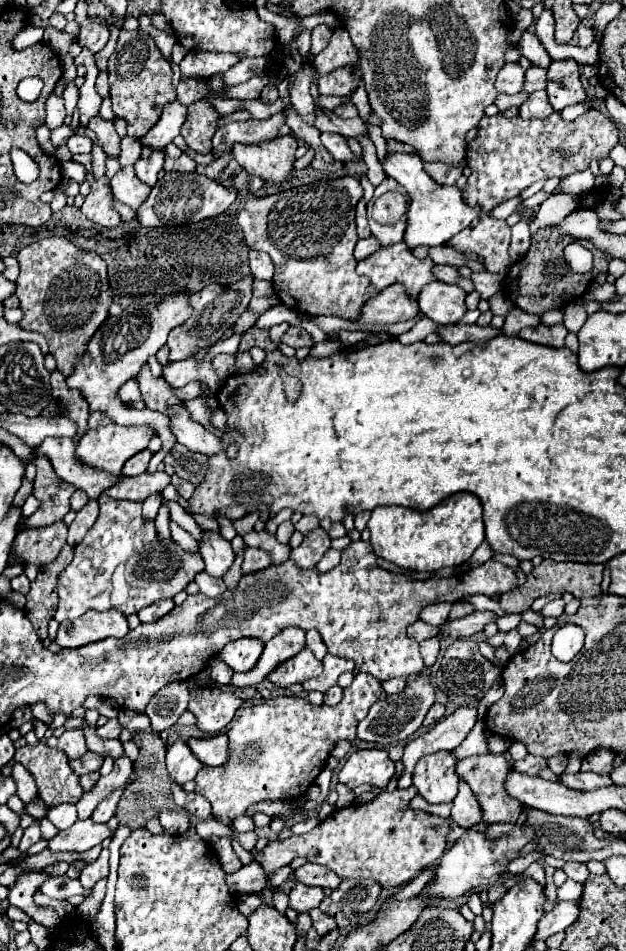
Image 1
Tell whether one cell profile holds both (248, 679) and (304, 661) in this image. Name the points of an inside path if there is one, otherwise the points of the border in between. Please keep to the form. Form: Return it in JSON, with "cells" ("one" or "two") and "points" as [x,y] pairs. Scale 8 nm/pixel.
{"cells":"two","points":[[268,679],[271,672],[279,664],[287,663],[289,658],[293,658],[293,656],[296,656],[306,647]]}

